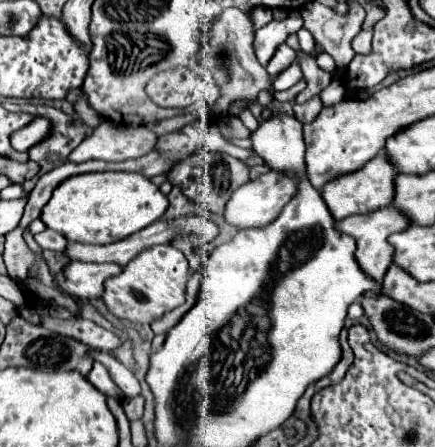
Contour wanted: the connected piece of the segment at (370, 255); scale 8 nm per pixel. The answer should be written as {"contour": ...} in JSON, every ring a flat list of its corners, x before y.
{"contour":[[388,205,384,209,376,209,368,215,352,215,352,217,346,217,344,221,336,223,336,227,346,233,346,235,352,235,358,243,358,249,356,249,356,259,360,261,360,267,364,269,364,273,372,275,372,279,376,279,378,283,382,283,384,279,384,273,388,271,390,263,392,263,392,257,394,257,394,251,392,245,388,243,388,237,392,233,400,233,404,229,408,229,408,217,404,217,404,213,400,213,400,209]]}

